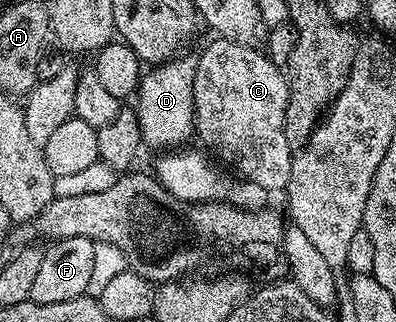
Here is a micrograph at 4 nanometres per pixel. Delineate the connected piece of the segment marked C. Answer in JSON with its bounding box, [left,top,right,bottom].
[194,39,294,193]

